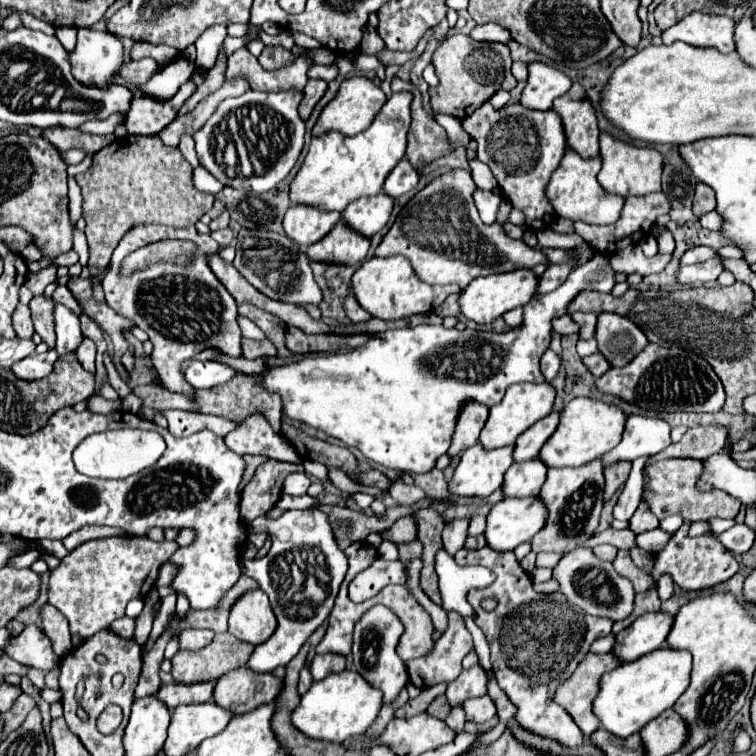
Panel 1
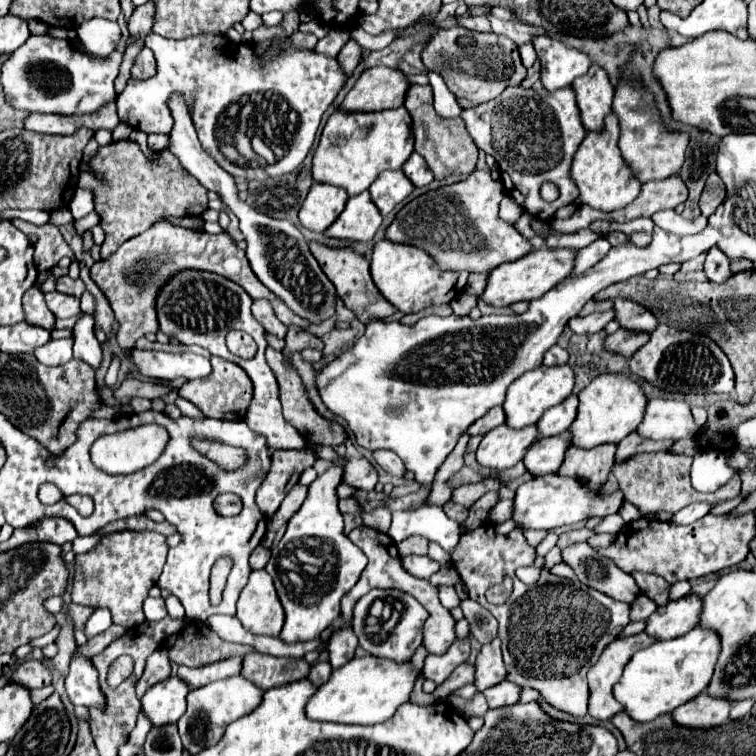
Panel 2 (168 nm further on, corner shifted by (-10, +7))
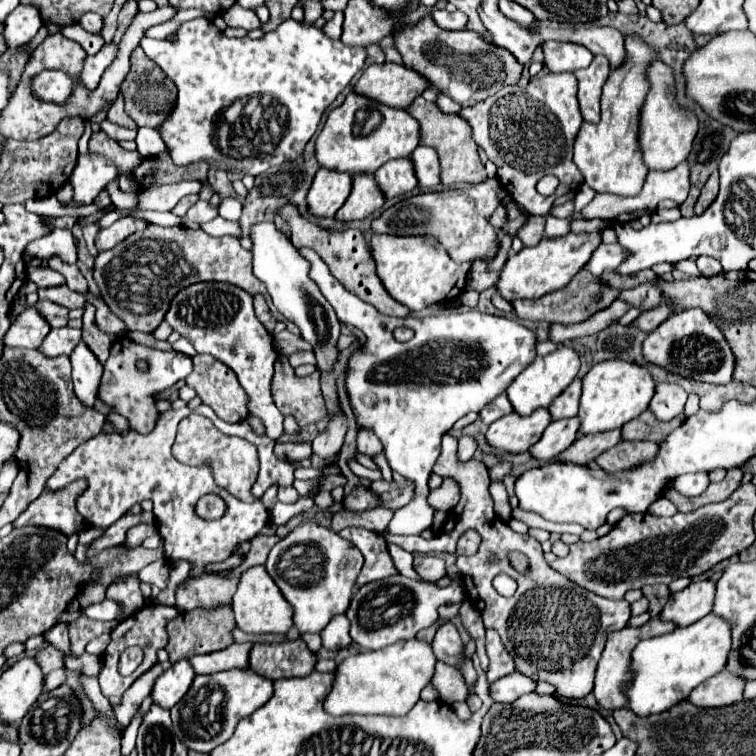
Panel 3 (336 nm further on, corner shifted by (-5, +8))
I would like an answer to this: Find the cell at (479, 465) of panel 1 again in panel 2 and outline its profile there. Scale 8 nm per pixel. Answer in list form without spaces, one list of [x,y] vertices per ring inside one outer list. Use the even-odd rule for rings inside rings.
[[[502,424],[482,438],[476,450],[476,462],[490,470],[512,468],[524,458],[528,448],[538,442],[538,438],[540,436],[536,426],[512,430],[506,424]]]

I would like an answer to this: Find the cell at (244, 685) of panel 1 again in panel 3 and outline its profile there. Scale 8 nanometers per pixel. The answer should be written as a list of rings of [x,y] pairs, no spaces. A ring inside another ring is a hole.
[[[297,637],[285,643],[255,643],[249,655],[249,667],[269,679],[305,677],[315,669],[317,655]]]

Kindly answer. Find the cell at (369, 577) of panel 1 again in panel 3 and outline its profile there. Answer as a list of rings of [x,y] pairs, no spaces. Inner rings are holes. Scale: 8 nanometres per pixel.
[[[415,555],[413,567],[421,579],[431,581],[431,583],[437,583],[441,577],[447,575],[445,561],[441,557],[433,557],[433,555]]]

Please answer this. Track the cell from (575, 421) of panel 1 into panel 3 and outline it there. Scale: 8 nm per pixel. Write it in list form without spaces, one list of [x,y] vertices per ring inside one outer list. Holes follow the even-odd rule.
[[[623,359],[597,363],[583,377],[583,395],[579,407],[581,433],[601,433],[623,427],[627,421],[639,417],[649,407],[653,395],[655,395],[655,381],[647,371],[647,367]]]

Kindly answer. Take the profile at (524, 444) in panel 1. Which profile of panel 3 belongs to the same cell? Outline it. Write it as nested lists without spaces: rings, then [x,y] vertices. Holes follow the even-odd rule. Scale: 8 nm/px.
[[[581,377],[573,379],[573,383],[549,405],[549,411],[553,419],[563,419],[563,417],[575,417],[579,409],[579,397],[581,397]]]

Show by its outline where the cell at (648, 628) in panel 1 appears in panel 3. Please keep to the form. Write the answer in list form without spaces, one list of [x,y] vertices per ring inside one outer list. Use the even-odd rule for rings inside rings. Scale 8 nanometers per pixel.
[[[695,581],[683,591],[677,591],[669,597],[659,619],[673,621],[679,627],[691,625],[713,611],[713,599],[715,599],[715,583]]]

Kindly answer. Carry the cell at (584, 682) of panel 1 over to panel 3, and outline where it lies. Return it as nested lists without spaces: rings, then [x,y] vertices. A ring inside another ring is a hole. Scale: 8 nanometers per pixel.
[[[651,617],[643,627],[623,627],[621,631],[613,631],[607,635],[607,643],[605,643],[605,649],[603,649],[603,655],[599,659],[599,665],[597,665],[597,677],[595,677],[595,687],[593,687],[593,693],[599,701],[601,707],[605,709],[621,709],[621,707],[627,707],[627,695],[625,695],[625,687],[627,687],[627,675],[629,675],[629,665],[631,665],[631,653],[633,649],[637,647],[637,643],[641,639],[647,639],[647,637],[657,637],[657,635],[665,635],[665,633],[671,633],[675,629],[675,623],[669,623],[669,621],[661,621],[659,617]]]

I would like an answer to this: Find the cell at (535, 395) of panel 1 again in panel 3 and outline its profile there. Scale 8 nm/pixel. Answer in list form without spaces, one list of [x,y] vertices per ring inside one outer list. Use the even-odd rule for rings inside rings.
[[[559,345],[559,351],[553,351],[545,357],[535,357],[533,363],[521,373],[517,375],[517,379],[507,387],[507,395],[509,401],[513,405],[513,409],[519,415],[531,415],[535,409],[539,407],[549,407],[551,401],[563,393],[563,389],[577,377],[579,373],[579,355],[567,347],[567,345]]]

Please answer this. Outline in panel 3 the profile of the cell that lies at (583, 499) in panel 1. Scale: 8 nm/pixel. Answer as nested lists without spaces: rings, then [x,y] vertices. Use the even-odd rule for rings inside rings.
[[[621,429],[605,431],[601,435],[579,435],[579,439],[559,455],[561,463],[579,463],[587,465],[603,451],[611,449],[621,441]]]

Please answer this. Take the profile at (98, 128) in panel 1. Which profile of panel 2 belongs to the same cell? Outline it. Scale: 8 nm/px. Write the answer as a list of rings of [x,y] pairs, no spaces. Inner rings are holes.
[[[150,32],[146,38],[146,46],[154,52],[158,60],[158,68],[150,80],[128,80],[124,92],[118,94],[116,108],[118,108],[120,122],[126,122],[132,128],[138,128],[148,134],[170,132],[170,110],[166,106],[166,100],[172,92],[182,92],[186,96],[186,104],[190,108],[202,148],[228,174],[242,180],[254,180],[254,178],[258,180],[262,174],[274,178],[296,170],[304,162],[306,154],[310,152],[316,130],[320,126],[320,118],[336,98],[338,90],[344,86],[346,76],[342,74],[336,58],[326,58],[322,54],[316,54],[314,50],[298,50],[288,46],[288,42],[286,42],[286,50],[278,54],[274,60],[266,62],[264,68],[254,66],[254,62],[250,60],[266,52],[274,42],[286,42],[286,40],[276,38],[272,42],[254,46],[244,42],[234,44],[226,36],[214,36],[214,34],[202,34],[184,40],[166,40]],[[192,84],[198,84],[194,112],[192,112]],[[254,92],[274,92],[280,96],[280,130],[288,148],[286,148],[286,156],[282,156],[282,160],[278,160],[278,164],[274,166],[238,168],[236,164],[230,164],[230,160],[226,160],[222,152],[218,152],[218,142],[214,140],[214,128],[226,104],[234,104],[234,100],[240,100],[242,96],[250,96]]]

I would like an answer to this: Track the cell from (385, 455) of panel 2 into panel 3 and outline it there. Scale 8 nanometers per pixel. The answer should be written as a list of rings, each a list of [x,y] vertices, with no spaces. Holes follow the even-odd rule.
[[[359,429],[357,431],[357,451],[361,453],[367,453],[369,457],[383,451],[383,445],[381,441],[377,439],[377,435],[373,435],[373,431],[369,429]]]

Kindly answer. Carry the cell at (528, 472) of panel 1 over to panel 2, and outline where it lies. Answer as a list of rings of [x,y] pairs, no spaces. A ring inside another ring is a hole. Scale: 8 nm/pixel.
[[[564,432],[560,436],[540,438],[524,456],[524,464],[532,476],[544,476],[550,472],[558,472],[564,452],[570,446],[570,434]]]

